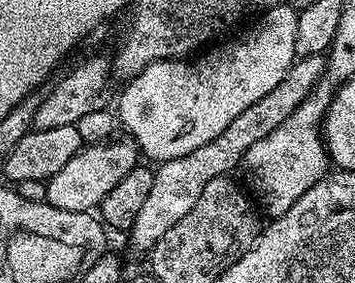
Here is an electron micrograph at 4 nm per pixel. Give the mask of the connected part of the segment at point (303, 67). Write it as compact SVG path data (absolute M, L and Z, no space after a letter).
M325 55L297 57L284 82L280 82L280 86L264 94L264 98L248 106L242 114L232 118L224 134L216 134L212 142L204 142L200 150L184 154L184 158L161 161L154 168L152 190L144 202L144 207L140 209L140 214L136 214L136 222L132 222L128 230L131 246L142 254L149 253L156 246L156 242L160 242L160 238L164 238L164 234L168 234L168 230L172 230L172 226L176 226L176 222L180 222L180 218L184 218L184 214L188 214L188 210L196 206L196 198L200 198L204 186L208 186L212 178L233 173L233 168L237 164L239 167L245 161L246 152L252 150L252 146L256 146L260 138L268 138L268 134L272 134L272 130L276 130L276 126L280 126L280 122L284 122L284 118L288 118L288 114L292 114L292 110L296 110L300 102L304 102L306 95L317 86L325 72Z

